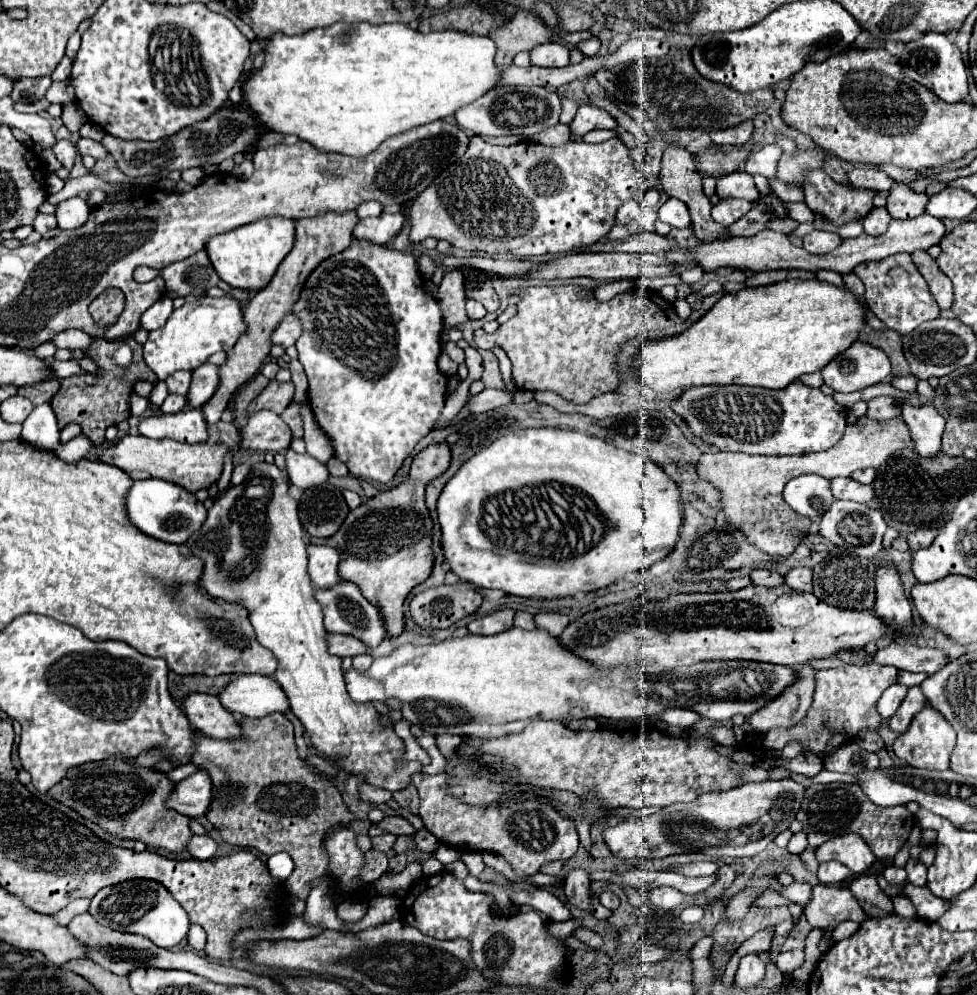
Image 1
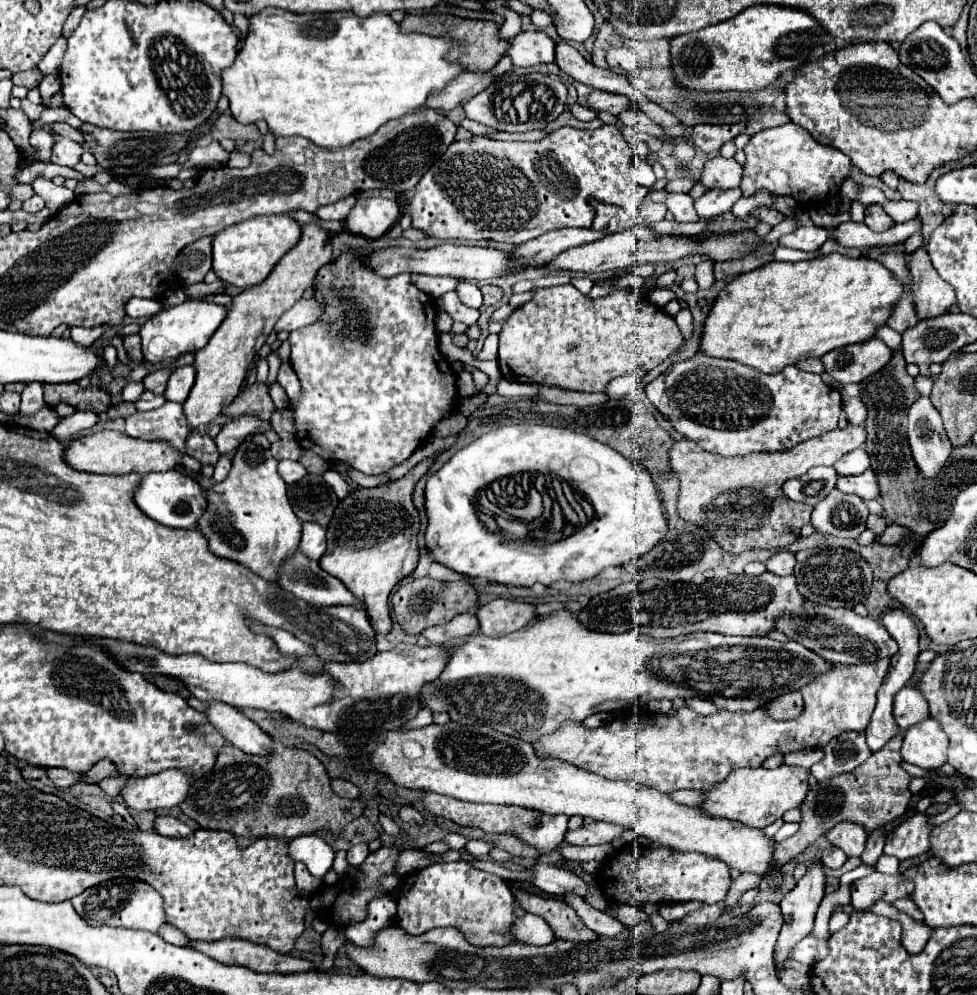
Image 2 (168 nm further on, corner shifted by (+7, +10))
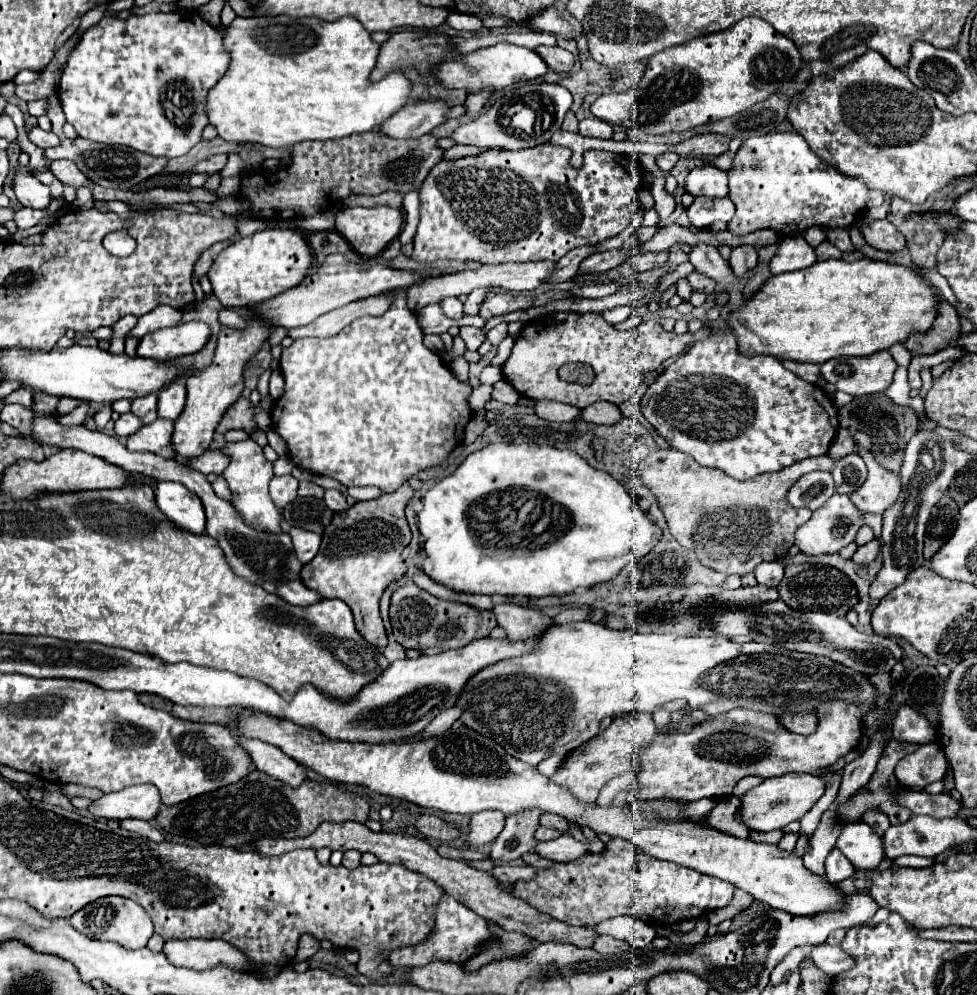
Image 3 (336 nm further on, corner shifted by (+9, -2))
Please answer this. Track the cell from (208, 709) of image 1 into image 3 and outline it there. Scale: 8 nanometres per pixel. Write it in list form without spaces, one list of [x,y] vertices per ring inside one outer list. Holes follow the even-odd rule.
[[[240,738],[240,746],[250,754],[254,768],[282,780],[284,784],[298,786],[306,778],[304,768],[296,760],[290,760],[280,748],[254,738]]]

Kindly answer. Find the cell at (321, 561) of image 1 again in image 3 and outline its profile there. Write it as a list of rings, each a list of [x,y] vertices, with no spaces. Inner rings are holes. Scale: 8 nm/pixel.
[[[292,528],[290,530],[290,538],[294,542],[296,556],[298,556],[298,560],[302,560],[302,564],[308,564],[318,554],[322,536],[314,534],[314,532],[306,532],[302,528]]]

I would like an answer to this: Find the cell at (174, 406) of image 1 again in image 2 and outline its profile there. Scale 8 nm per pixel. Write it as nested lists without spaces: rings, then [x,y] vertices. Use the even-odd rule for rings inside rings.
[[[144,392],[134,404],[136,404],[136,410],[154,410],[154,408],[160,408],[160,404],[164,404],[164,396],[158,396],[154,392]]]

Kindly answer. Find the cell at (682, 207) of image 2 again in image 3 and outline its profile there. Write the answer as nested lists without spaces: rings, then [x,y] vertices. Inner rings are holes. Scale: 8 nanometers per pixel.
[[[698,242],[696,246],[692,246],[690,254],[688,254],[688,260],[694,264],[694,268],[710,278],[716,280],[716,284],[724,286],[724,288],[730,288],[736,278],[728,266],[728,262],[720,256],[718,248],[710,246],[710,244],[704,244],[704,242]]]

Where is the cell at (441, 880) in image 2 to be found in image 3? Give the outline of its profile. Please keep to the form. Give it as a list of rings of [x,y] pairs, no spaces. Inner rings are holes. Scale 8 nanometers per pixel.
[[[442,894],[442,898],[436,904],[434,910],[434,928],[430,930],[430,934],[412,946],[402,946],[390,952],[388,962],[394,968],[412,968],[412,966],[424,966],[430,960],[450,960],[450,962],[458,962],[464,964],[468,958],[472,958],[482,944],[486,944],[492,938],[490,932],[490,922],[482,916],[478,916],[474,910],[466,908],[462,902],[458,902],[454,896],[450,894]]]

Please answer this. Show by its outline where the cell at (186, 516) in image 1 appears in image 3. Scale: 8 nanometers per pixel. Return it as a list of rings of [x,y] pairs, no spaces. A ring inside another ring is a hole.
[[[156,482],[154,486],[158,510],[180,530],[204,534],[204,508],[198,496],[178,482]]]

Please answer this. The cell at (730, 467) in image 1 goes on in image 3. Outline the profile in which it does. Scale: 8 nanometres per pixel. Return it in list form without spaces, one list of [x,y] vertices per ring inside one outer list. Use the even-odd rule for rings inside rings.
[[[658,448],[640,462],[638,478],[658,498],[670,534],[684,548],[692,550],[712,570],[744,576],[762,562],[784,558],[794,546],[796,530],[810,520],[810,510],[788,510],[788,490],[800,476],[814,470],[830,472],[834,466],[830,454],[820,454],[774,474],[736,480],[718,468],[698,466],[696,460],[676,448]]]

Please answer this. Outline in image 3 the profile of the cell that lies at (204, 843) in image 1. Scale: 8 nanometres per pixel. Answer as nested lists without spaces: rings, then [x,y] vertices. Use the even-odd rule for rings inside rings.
[[[124,820],[122,822],[122,828],[130,830],[130,832],[136,832],[144,838],[150,838],[154,842],[164,842],[164,834],[160,832],[160,828],[156,828],[152,822],[144,822],[144,820]]]

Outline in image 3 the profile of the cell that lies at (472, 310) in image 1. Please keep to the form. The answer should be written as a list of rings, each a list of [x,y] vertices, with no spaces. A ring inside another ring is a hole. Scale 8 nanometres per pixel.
[[[444,298],[444,300],[440,302],[440,306],[442,306],[442,310],[444,310],[444,314],[446,314],[448,318],[460,320],[460,318],[464,316],[464,304],[462,304],[458,298]]]

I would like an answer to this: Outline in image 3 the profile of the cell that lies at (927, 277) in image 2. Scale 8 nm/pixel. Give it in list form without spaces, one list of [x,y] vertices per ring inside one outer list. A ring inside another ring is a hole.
[[[938,298],[936,302],[938,302],[938,316],[932,328],[922,334],[912,334],[904,342],[904,346],[914,354],[934,354],[946,348],[954,340],[954,336],[960,334],[958,312],[954,310],[954,306],[944,298]]]

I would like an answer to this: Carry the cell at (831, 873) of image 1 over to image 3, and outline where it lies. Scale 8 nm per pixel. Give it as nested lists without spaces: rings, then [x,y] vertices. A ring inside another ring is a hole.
[[[836,848],[828,854],[828,858],[826,858],[826,878],[832,884],[842,882],[844,878],[852,876],[854,870],[856,868],[850,864],[850,860],[846,860],[846,856],[842,856],[842,852],[838,852]]]

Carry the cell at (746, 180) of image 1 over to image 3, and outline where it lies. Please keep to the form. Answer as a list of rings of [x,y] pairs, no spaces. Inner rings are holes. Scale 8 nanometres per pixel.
[[[704,164],[688,174],[684,188],[692,196],[724,198],[728,196],[728,174],[712,164]]]

